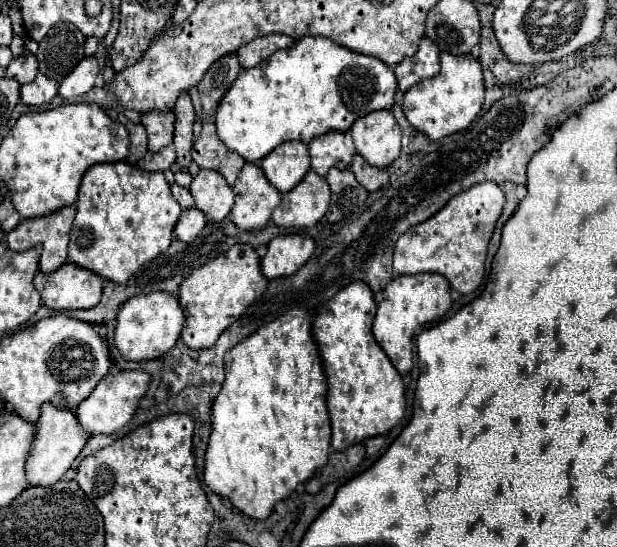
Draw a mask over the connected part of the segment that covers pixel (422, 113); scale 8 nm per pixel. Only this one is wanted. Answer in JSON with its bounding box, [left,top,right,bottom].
[403,53,485,141]

